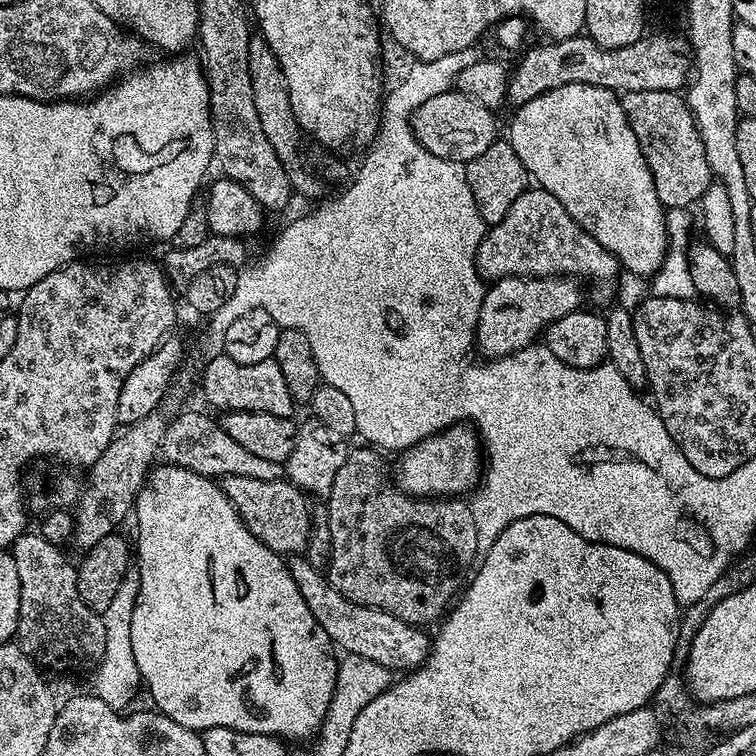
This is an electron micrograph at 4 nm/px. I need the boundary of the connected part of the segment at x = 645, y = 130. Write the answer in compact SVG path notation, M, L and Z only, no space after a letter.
M638 90L620 96L620 105L644 151L658 198L665 209L691 209L699 205L707 188L714 183L706 146L700 137L694 114L680 92Z

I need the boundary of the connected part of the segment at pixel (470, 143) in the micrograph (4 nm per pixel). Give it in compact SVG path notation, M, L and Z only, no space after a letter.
M449 90L442 94L434 94L427 102L422 102L416 111L412 113L412 133L418 138L418 142L430 154L447 160L459 160L467 162L478 158L482 150L495 144L498 139L496 133L496 120L493 109L482 106L472 96L467 96L455 90Z

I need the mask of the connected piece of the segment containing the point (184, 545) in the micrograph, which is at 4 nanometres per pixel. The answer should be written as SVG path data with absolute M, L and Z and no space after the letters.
M167 462L161 463L161 468L153 467L147 475L146 481L140 488L140 492L136 496L134 505L134 518L136 516L136 544L134 540L134 564L138 569L140 577L140 593L136 599L134 606L134 618L130 618L130 643L134 645L134 662L138 662L138 670L140 671L140 678L143 687L148 688L148 692L152 695L152 700L157 709L163 712L164 715L170 717L174 722L178 722L182 726L193 730L203 730L205 728L213 728L214 726L222 726L223 728L233 728L239 732L253 732L254 734L266 734L267 736L275 736L285 742L291 740L304 740L315 737L316 733L320 731L320 724L324 721L326 710L330 706L330 698L334 692L334 682L336 681L336 665L338 663L337 657L332 657L334 653L333 645L330 643L328 636L323 632L322 628L314 620L313 614L310 614L310 609L302 600L301 594L298 592L297 586L294 584L294 579L288 572L287 563L277 553L272 552L262 542L258 542L258 538L254 538L254 534L250 534L250 530L242 521L240 515L236 513L236 508L228 501L223 487L215 479L207 476L200 476L196 472L192 472L188 468L179 468L177 464L169 464Z

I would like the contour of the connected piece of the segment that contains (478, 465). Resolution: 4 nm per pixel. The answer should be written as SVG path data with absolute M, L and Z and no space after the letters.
M464 422L450 424L445 431L419 440L399 456L399 491L412 498L460 498L465 495L463 492L471 493L482 480L482 441L475 427Z

